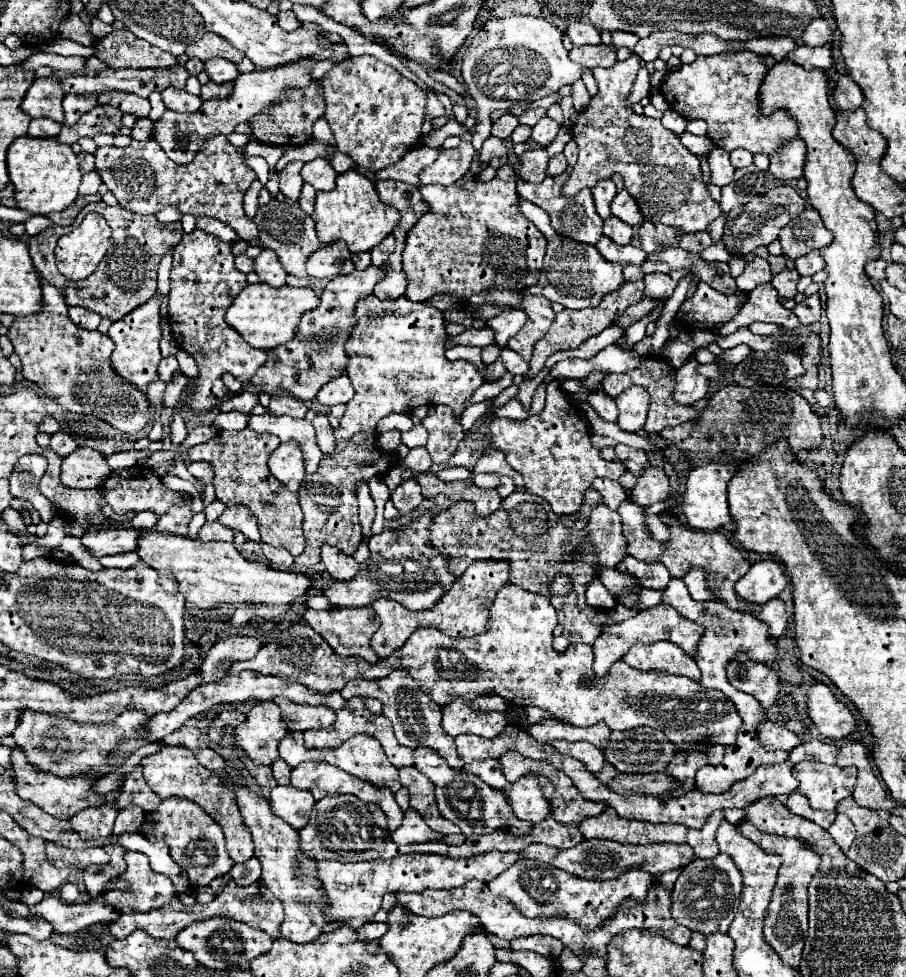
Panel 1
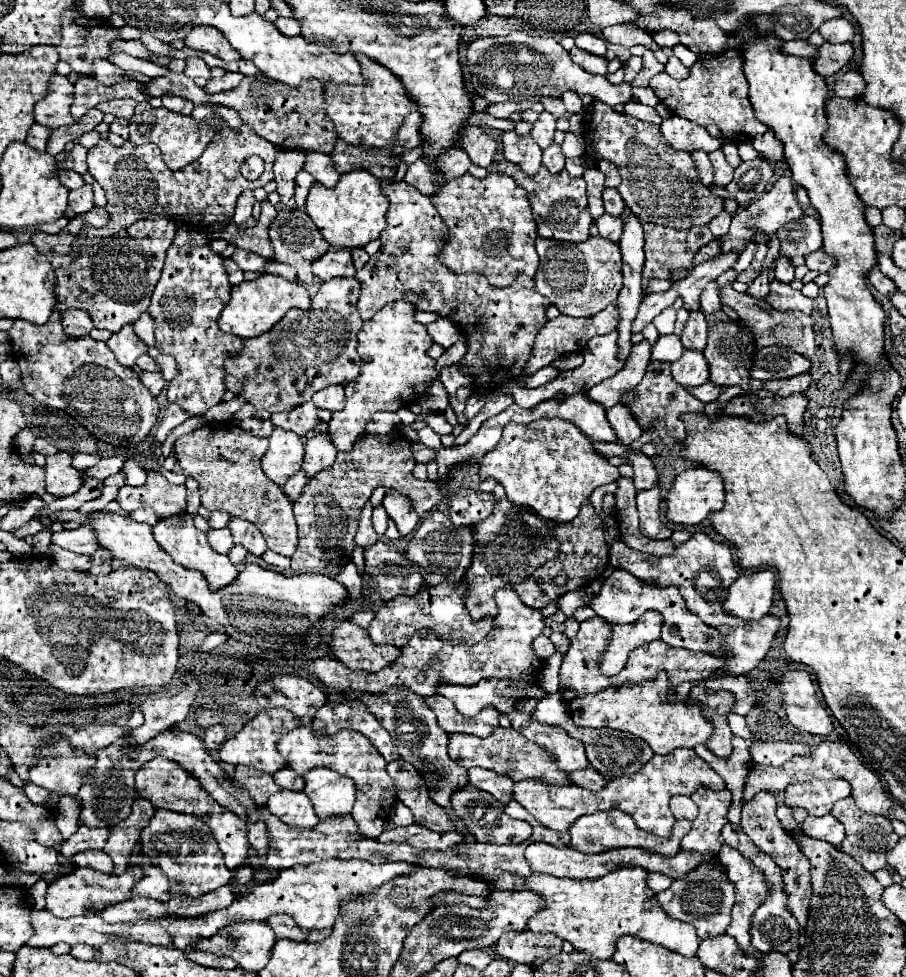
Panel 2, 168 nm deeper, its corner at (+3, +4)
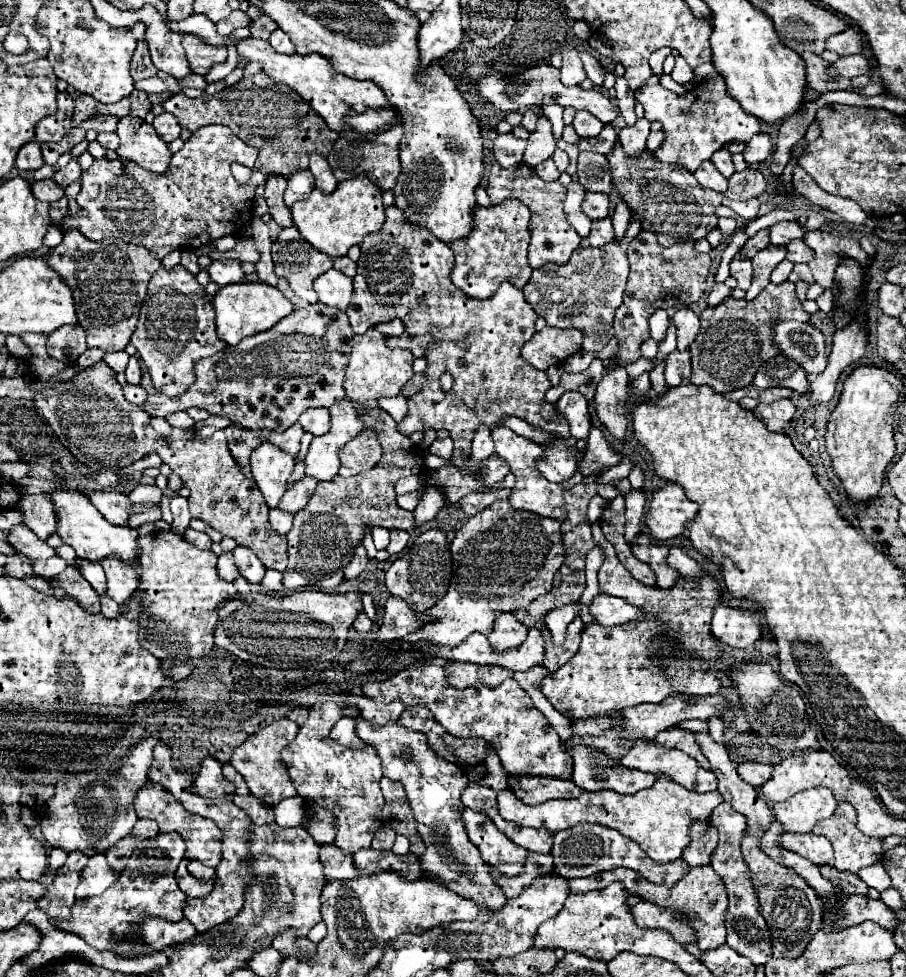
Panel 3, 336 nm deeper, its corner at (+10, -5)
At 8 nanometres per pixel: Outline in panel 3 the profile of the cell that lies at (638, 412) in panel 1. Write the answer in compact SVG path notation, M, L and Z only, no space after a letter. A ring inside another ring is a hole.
M593 427L585 445L585 457L579 471L583 471L583 475L591 475L603 467L611 467L619 463L621 463L621 453L613 449L613 445L605 439L599 427Z

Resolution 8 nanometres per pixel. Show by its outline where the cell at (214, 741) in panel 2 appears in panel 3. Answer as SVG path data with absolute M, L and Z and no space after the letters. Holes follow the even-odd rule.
M207 755L201 761L201 769L191 791L205 797L229 797L235 793L235 787L221 775L221 763L215 757Z

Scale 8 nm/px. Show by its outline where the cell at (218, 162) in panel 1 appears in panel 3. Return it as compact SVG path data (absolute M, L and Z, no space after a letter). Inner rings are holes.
M207 125L207 127L197 129L185 141L183 149L175 157L183 157L183 161L173 159L165 175L145 171L135 161L127 161L127 159L115 159L115 161L109 161L107 157L95 159L93 165L81 175L81 191L77 195L81 213L75 219L69 219L61 229L63 231L79 229L87 239L95 239L95 241L113 237L113 239L125 239L125 243L143 243L159 259L163 259L171 249L179 249L179 247L196 249L195 245L211 243L223 235L241 233L243 227L247 227L247 223L251 221L255 189L257 185L265 183L265 173L255 169L249 185L239 185L233 179L229 167L235 161L247 167L255 167L257 157L259 157L257 149L241 141L225 125Z

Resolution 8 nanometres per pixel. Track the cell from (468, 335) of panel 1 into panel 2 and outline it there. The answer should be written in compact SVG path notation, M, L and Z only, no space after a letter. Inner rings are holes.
M438 318L436 322L426 326L428 334L436 344L440 344L444 350L448 350L452 344L456 344L456 324L452 324L446 318Z

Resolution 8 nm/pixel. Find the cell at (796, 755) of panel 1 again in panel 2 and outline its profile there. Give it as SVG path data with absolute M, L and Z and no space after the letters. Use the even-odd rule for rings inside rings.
M754 742L750 748L750 756L752 756L752 762L762 766L762 764L768 764L768 766L780 766L788 760L792 760L796 754L804 756L808 754L810 750L810 744L798 744L798 742Z

